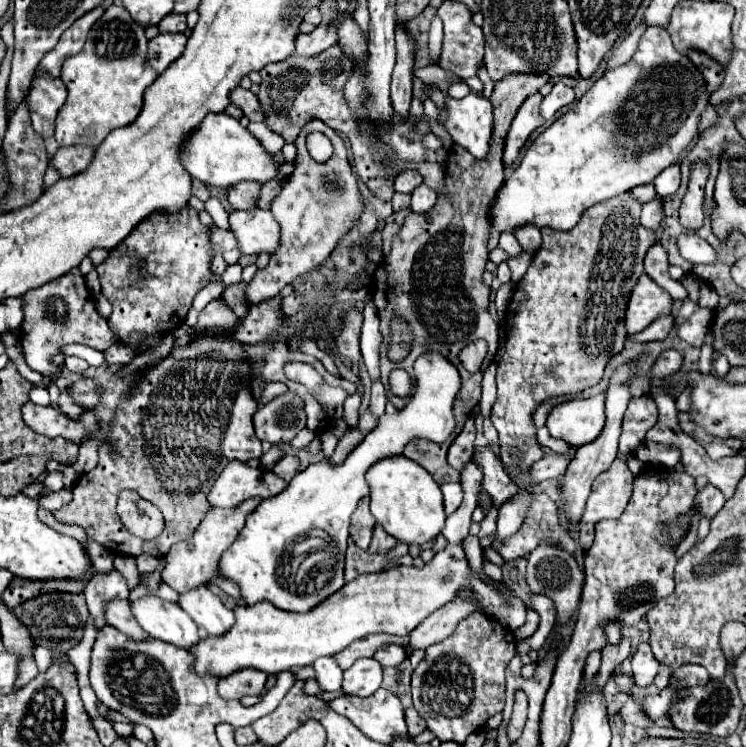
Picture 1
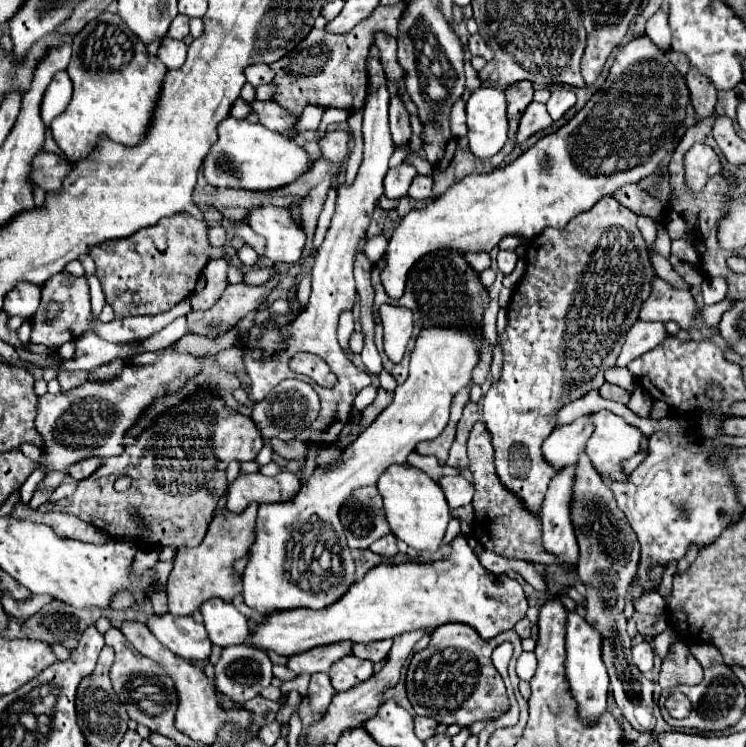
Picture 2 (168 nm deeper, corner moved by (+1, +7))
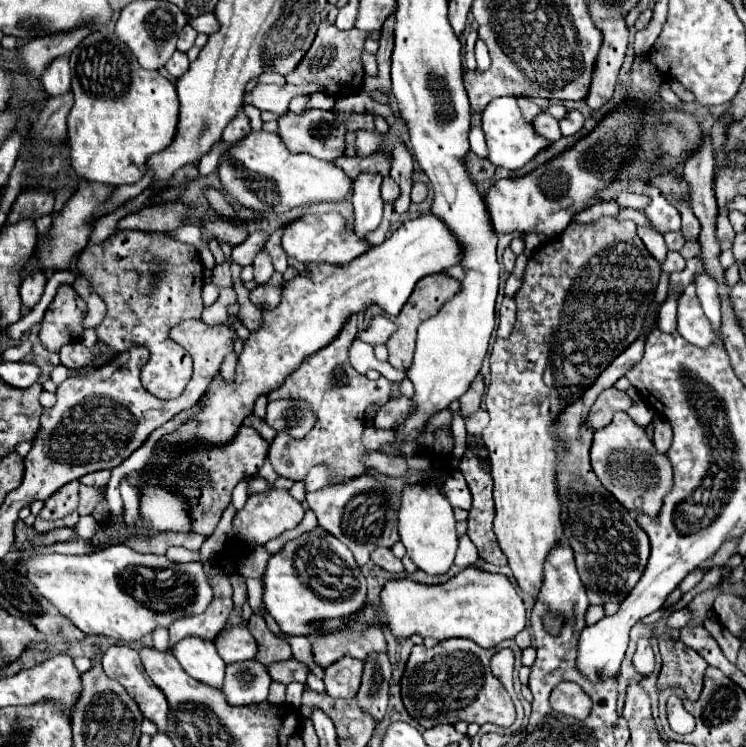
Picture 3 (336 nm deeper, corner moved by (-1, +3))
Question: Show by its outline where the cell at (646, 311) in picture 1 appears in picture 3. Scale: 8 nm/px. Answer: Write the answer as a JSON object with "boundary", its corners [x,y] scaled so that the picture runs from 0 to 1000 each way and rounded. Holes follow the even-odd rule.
{"boundary":[[[924,379],[910,400],[910,419],[908,419],[908,443],[918,451],[926,462],[950,465],[961,462],[964,454],[945,424],[937,398],[932,392],[932,379]]]}

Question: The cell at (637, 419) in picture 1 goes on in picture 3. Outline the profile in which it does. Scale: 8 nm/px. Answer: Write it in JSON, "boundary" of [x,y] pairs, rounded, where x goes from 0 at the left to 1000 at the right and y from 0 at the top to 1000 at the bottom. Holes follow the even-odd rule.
{"boundary":[[[827,518],[811,521],[808,526],[803,526],[798,542],[792,545],[787,569],[800,577],[800,574],[811,572],[822,561],[824,550],[840,550],[846,545],[846,539],[849,537],[843,534],[843,529],[838,523],[830,523]]]}

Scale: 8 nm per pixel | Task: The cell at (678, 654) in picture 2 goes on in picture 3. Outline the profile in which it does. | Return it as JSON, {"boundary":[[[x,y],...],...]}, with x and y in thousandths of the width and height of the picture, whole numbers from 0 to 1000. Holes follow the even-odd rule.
{"boundary":[[[883,858],[883,874],[889,893],[883,898],[881,920],[913,920],[924,938],[934,938],[942,922],[945,896],[950,893],[937,874],[916,863],[913,858]]]}

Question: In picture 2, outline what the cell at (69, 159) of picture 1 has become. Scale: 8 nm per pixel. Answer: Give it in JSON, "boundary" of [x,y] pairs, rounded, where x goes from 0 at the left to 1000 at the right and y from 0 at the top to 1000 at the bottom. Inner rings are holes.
{"boundary":[[[55,202],[44,213],[42,242],[47,248],[55,248],[60,256],[76,256],[84,240],[95,232],[95,226],[98,226],[98,216],[87,216],[87,207]]]}

